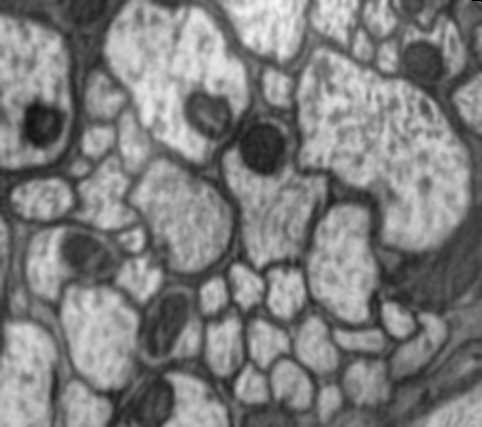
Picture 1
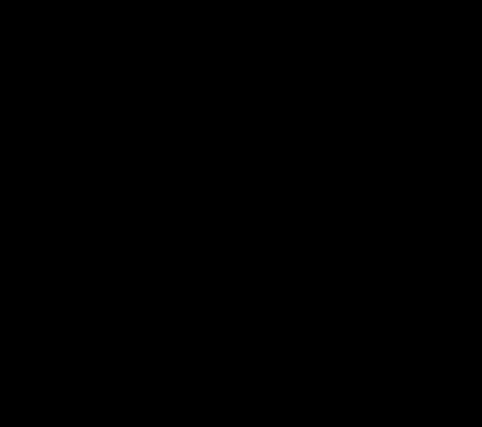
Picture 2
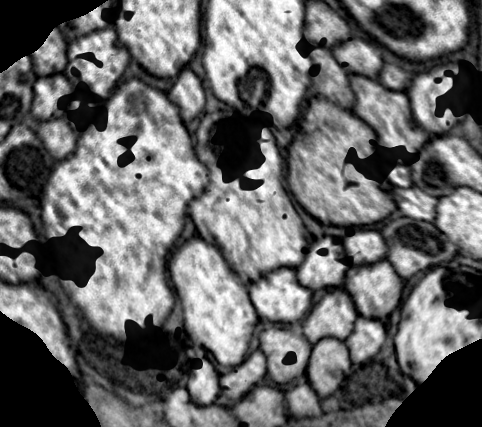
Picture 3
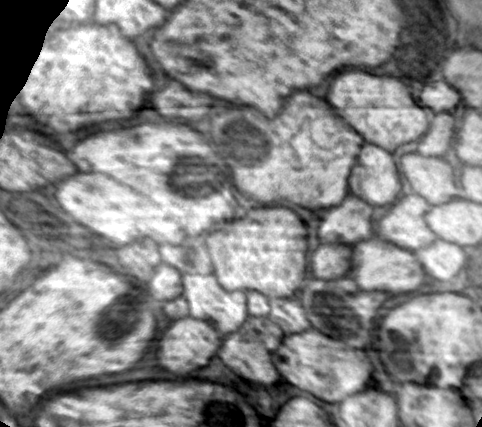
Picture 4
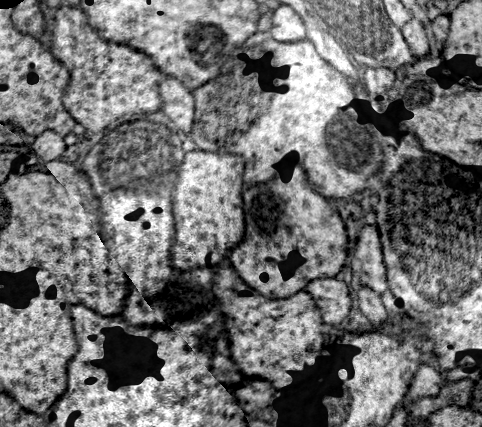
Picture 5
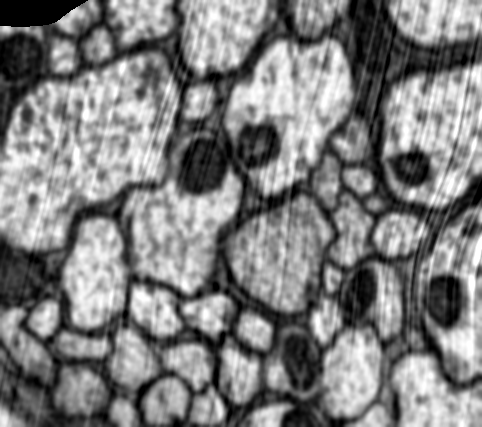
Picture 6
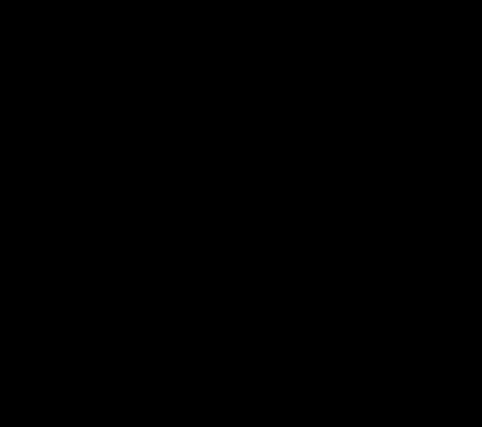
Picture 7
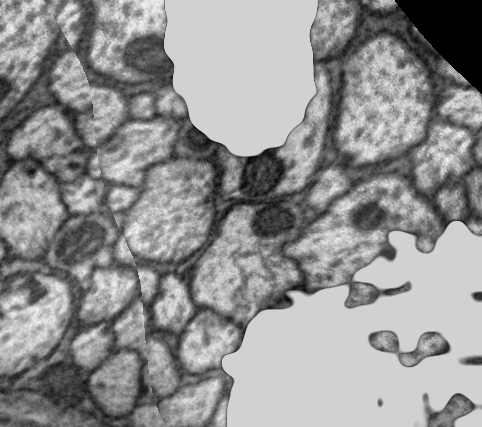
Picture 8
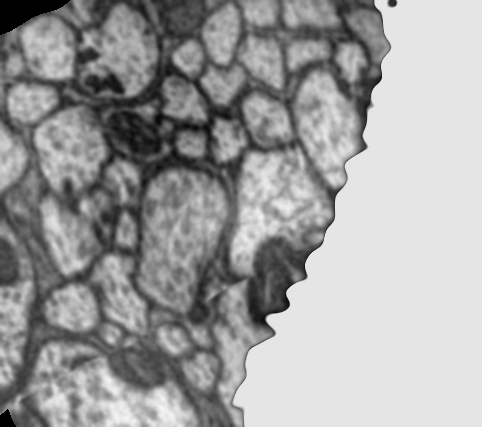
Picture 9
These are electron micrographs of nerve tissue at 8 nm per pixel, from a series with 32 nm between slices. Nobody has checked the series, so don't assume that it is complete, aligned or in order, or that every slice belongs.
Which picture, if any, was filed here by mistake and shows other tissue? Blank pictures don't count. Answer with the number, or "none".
5

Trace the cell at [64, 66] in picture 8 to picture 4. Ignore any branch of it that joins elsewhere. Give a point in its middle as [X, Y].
[190, 345]

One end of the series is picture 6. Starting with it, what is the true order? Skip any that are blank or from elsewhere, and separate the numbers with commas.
6, 1, 3, 4, 9, 8

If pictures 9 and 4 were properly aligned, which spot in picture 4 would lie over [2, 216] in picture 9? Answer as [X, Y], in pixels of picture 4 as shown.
[259, 419]

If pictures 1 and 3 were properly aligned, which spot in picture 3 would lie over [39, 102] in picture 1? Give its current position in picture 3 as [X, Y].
[388, 4]

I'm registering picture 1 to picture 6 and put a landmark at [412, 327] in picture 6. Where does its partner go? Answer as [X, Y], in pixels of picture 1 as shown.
[17, 288]

